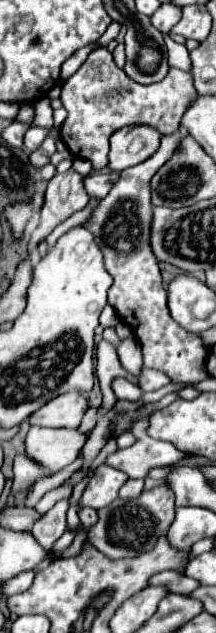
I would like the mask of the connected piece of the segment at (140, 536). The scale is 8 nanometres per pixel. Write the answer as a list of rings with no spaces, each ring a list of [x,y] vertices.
[[[164,482],[152,490],[144,490],[138,498],[116,498],[106,508],[98,510],[98,522],[90,526],[86,542],[100,550],[108,558],[134,558],[154,548],[160,536],[164,536],[174,520],[174,492]]]

